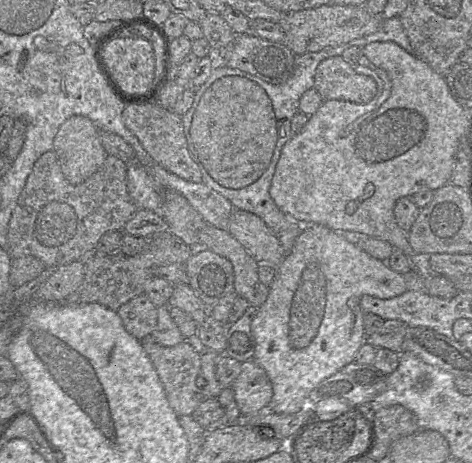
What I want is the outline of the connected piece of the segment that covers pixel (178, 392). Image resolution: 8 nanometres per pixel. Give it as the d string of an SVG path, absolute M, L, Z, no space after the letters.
M148 335L139 341L158 374L171 408L178 416L192 416L196 408L204 400L208 399L197 386L197 378L201 373L200 354L186 341L172 347L160 345L151 335Z

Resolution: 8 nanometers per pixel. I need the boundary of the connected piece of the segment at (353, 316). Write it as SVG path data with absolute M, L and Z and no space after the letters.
M319 224L303 226L302 231L294 242L291 252L276 268L276 276L269 287L268 298L266 302L259 307L258 314L251 323L251 331L255 340L254 362L265 370L273 389L272 399L266 409L278 414L295 414L308 407L308 396L310 392L343 367L354 362L356 353L366 341L363 326L364 314L360 308L361 297L363 295L370 295L379 299L390 299L402 295L408 290L423 291L425 290L425 272L426 268L420 267L412 269L406 274L399 274L391 270L386 261L381 261L370 256L334 230Z

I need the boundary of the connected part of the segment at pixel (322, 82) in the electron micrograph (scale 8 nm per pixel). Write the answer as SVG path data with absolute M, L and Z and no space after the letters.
M341 56L323 60L316 68L314 86L323 101L343 100L367 104L376 97L377 84L357 73Z

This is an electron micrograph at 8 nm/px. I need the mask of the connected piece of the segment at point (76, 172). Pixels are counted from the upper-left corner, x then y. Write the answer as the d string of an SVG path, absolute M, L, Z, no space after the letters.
M73 115L60 127L54 139L61 170L65 178L79 185L103 165L108 156L100 140L101 131L87 117Z

